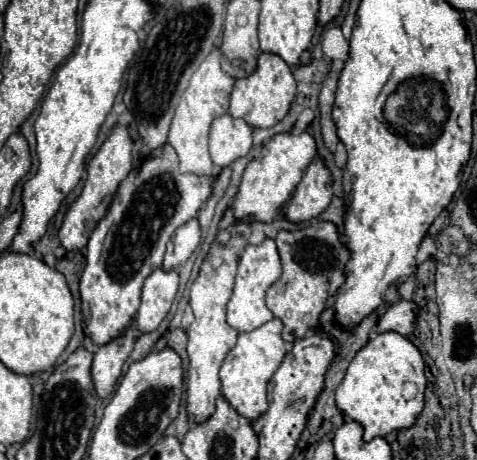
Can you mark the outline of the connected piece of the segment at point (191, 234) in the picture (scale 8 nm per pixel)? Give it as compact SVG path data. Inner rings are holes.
M190 220L190 222L186 222L184 226L180 226L180 228L172 234L172 238L170 238L170 242L168 242L168 250L166 250L162 268L164 268L166 272L178 268L180 264L184 264L184 262L190 258L190 254L198 248L198 244L200 244L198 220Z

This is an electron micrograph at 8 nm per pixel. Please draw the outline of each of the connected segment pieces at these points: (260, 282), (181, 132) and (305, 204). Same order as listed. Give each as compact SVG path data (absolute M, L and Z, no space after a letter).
M266 238L258 246L244 248L244 254L240 258L240 264L238 264L236 286L234 286L232 298L228 302L228 324L234 330L238 330L240 334L250 332L250 330L254 330L254 328L258 328L274 318L272 312L264 304L264 294L280 278L280 274L282 274L282 266L280 266L280 258L278 258L278 250L276 250L274 240Z
M216 48L196 70L196 74L190 80L188 90L184 92L170 132L168 132L168 144L176 150L178 160L180 160L180 170L182 172L192 172L196 176L214 176L214 166L208 154L208 132L210 132L210 124L214 118L222 116L228 112L228 100L230 100L230 92L234 88L234 78L228 78L222 68L220 68L220 50Z
M314 160L304 178L300 180L294 196L286 206L286 218L294 224L316 218L326 210L332 200L332 176L322 164L322 160Z

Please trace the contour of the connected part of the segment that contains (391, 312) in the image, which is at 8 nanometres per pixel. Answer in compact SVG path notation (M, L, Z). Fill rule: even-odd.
M398 300L392 304L382 320L378 322L378 334L382 332L398 332L402 336L408 336L416 326L416 306L408 300Z

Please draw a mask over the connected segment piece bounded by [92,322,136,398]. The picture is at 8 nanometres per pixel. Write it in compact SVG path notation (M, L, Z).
M132 322L132 328L124 336L112 340L106 346L100 346L98 352L94 354L92 382L94 382L94 390L98 392L100 398L108 398L112 394L112 390L116 386L116 380L122 374L124 360L130 356L132 346L136 342L134 336L132 336L134 330L136 330L136 324Z

